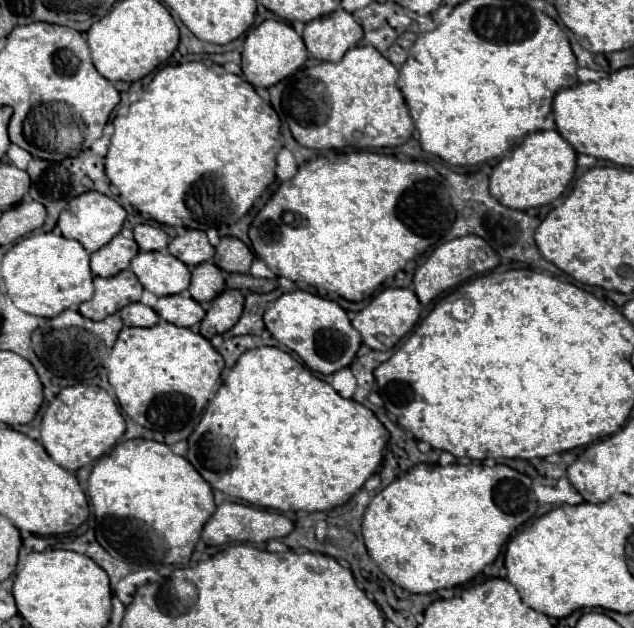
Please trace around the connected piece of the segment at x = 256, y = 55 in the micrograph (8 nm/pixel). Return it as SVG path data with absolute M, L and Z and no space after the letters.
M264 20L260 26L252 28L244 40L241 52L241 69L244 78L252 86L270 88L294 74L308 58L304 40L294 32L294 28L282 20Z

